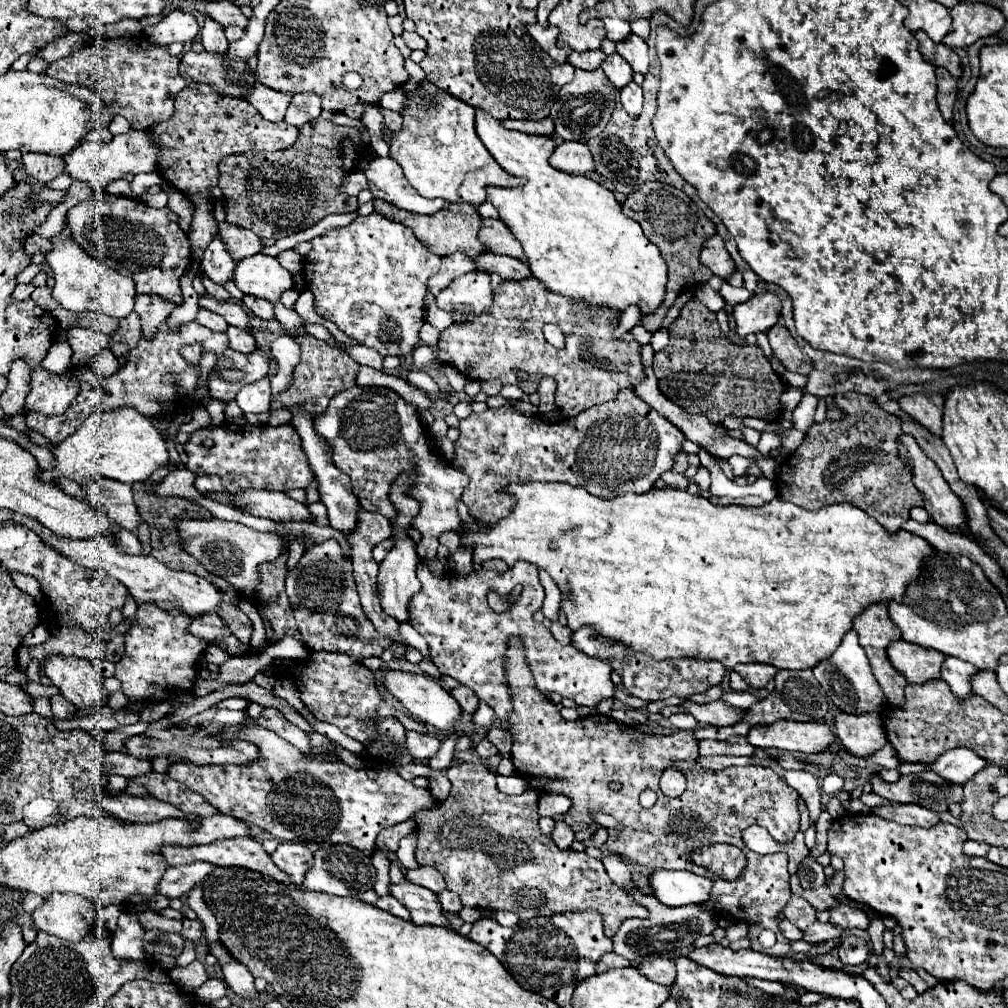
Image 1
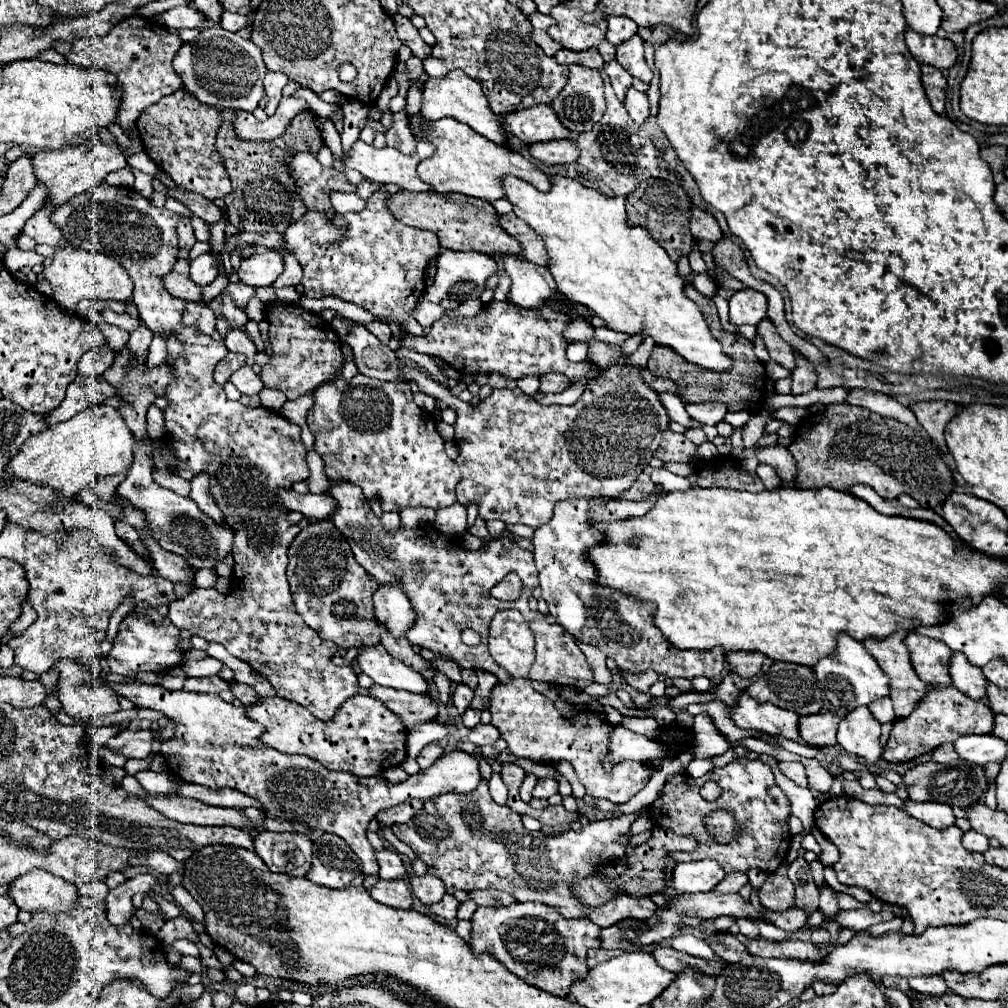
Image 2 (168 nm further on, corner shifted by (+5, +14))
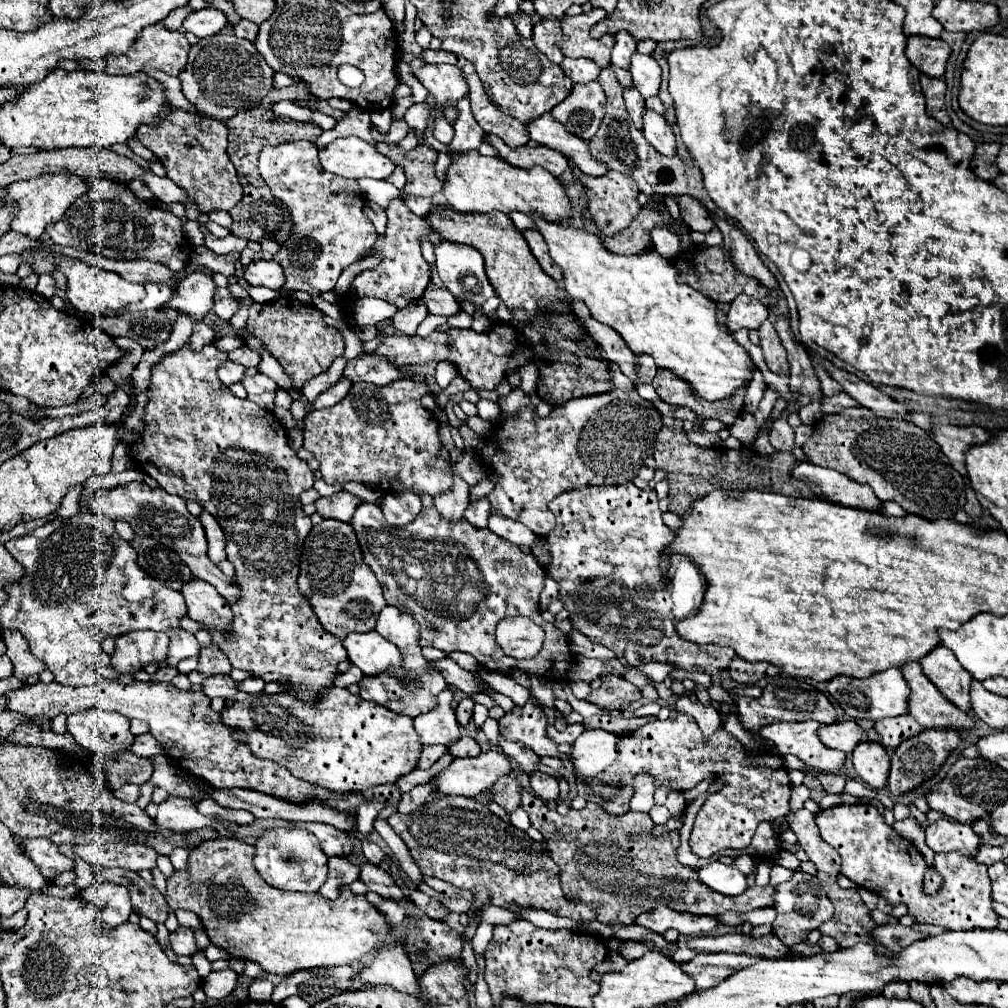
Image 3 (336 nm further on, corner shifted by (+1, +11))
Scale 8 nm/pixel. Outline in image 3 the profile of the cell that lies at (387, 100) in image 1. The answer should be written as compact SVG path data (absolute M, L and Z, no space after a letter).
M401 119L401 121L391 123L389 133L387 133L385 137L379 137L379 141L383 141L383 143L399 143L401 139L405 139L407 133L409 133L409 127L407 127L407 123Z

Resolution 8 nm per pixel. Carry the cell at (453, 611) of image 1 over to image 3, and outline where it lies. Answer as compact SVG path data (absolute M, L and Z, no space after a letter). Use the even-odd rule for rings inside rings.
M361 503L353 515L351 525L363 549L365 563L373 569L379 583L383 585L387 603L409 613L421 625L421 641L419 641L421 647L437 647L445 655L449 655L451 651L469 653L477 659L477 663L483 669L497 671L497 673L505 673L509 669L521 669L525 673L539 675L547 681L561 681L567 677L567 669L573 663L567 635L563 635L553 623L543 621L539 611L539 593L545 581L545 571L535 561L533 555L521 553L519 545L513 545L497 537L489 529L477 529L467 519L447 521L441 517L441 513L435 507L429 509L423 507L423 511L415 517L415 521L411 521L407 527L391 527L389 523L385 523L379 505ZM515 615L529 617L545 631L543 649L533 659L515 661L513 657L507 657L495 641L497 623L501 619L515 617Z

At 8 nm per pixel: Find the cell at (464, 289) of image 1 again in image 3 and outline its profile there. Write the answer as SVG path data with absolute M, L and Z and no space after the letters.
M441 241L435 245L435 257L439 279L455 297L465 297L481 307L485 299L495 295L485 275L483 257L473 247Z

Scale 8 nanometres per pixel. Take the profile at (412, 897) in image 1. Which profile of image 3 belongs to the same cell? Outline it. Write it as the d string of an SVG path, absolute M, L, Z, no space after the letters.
M361 839L361 849L363 849L363 855L365 855L365 859L369 863L379 865L383 861L383 851L381 851L381 847L377 843L371 843L367 839Z

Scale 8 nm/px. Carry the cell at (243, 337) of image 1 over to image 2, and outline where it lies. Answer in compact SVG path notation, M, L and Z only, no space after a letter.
M229 328L227 336L225 336L225 346L231 350L231 352L243 352L247 354L249 358L253 358L257 354L257 348L253 344L253 340L249 338L249 334L241 328Z

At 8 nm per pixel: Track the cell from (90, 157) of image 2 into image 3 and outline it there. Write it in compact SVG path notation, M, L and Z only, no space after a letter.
M41 175L37 179L29 179L29 181L17 181L13 185L7 187L7 195L3 197L3 205L13 205L17 203L17 213L11 221L11 229L19 231L27 237L41 237L45 227L51 223L57 223L63 213L67 211L67 207L81 197L87 191L87 183L77 177L77 175Z

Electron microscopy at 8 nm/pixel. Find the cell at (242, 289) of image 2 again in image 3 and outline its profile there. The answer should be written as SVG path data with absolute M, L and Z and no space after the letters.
M227 287L215 289L215 297L213 299L215 299L215 305L213 305L211 313L215 313L223 321L229 321L237 313L237 309L239 309L239 301L235 301L231 297L231 293L229 293Z

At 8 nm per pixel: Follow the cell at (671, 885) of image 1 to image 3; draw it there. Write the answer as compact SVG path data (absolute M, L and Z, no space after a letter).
M713 861L705 867L701 867L699 879L707 887L711 887L713 891L723 893L723 895L741 895L747 889L745 875L737 867L723 865L721 861Z

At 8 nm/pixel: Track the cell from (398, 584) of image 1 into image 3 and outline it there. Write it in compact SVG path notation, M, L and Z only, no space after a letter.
M387 605L377 617L375 631L379 635L383 635L385 639L389 639L393 645L397 645L397 649L401 651L401 657L403 657L401 671L397 671L397 675L369 675L369 677L365 675L359 681L359 689L361 689L359 697L365 701L375 701L389 711L395 711L399 715L407 715L411 719L435 709L437 695L447 687L447 683L445 683L445 679L441 679L441 675L437 675L437 671L429 671L429 663L421 655L417 621L413 621L411 615L403 613L401 609Z

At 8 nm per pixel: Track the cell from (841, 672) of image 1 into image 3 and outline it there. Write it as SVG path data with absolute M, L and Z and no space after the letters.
M897 667L889 671L875 673L867 679L853 679L853 677L835 677L827 683L827 689L831 697L841 705L841 709L851 717L851 719L871 719L879 721L885 717L899 717L907 713L907 699L909 699L909 685L901 671Z

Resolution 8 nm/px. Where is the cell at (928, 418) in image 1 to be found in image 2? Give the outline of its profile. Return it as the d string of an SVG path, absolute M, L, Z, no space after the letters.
M929 400L929 402L911 402L911 406L909 406L911 410L913 410L913 414L917 416L917 420L919 420L919 424L929 432L929 436L933 438L933 442L945 452L945 454L949 454L947 452L947 446L945 446L945 438L943 438L943 430L945 430L945 424L953 418L953 414L957 412L957 404L953 404L953 402L947 402L947 400Z

